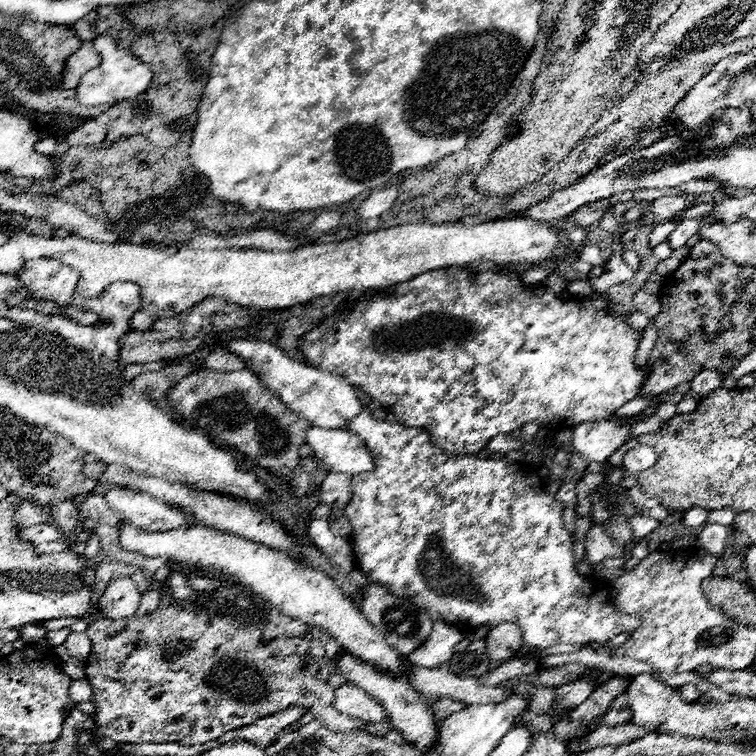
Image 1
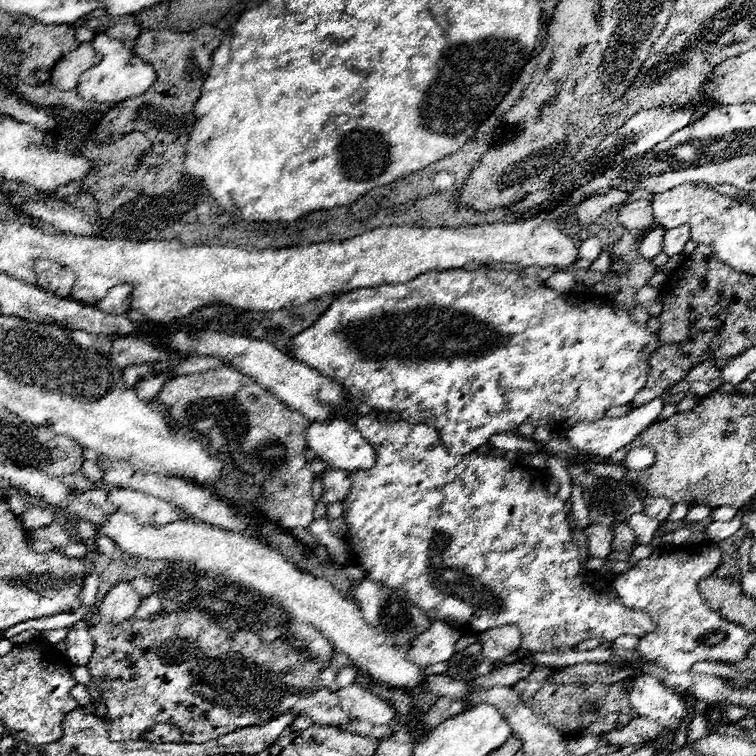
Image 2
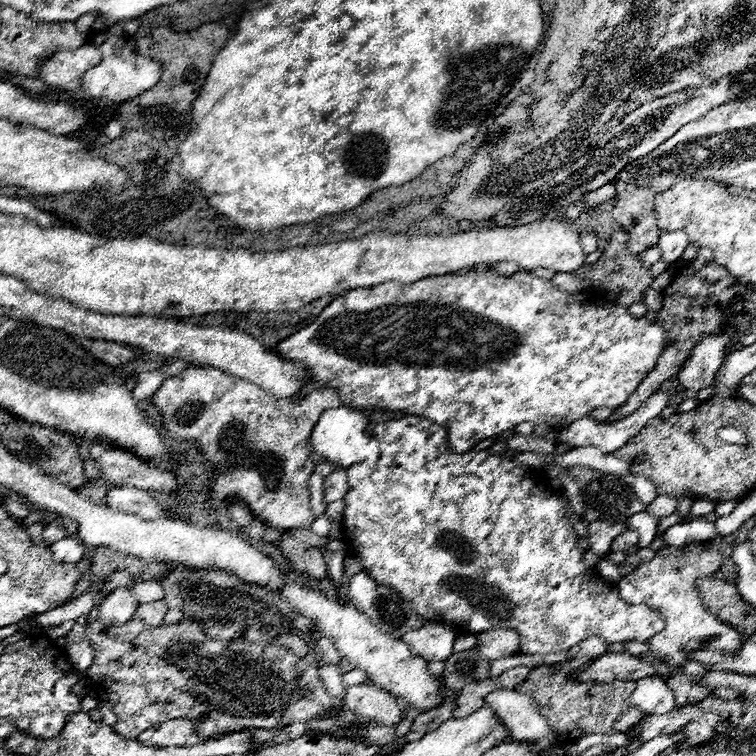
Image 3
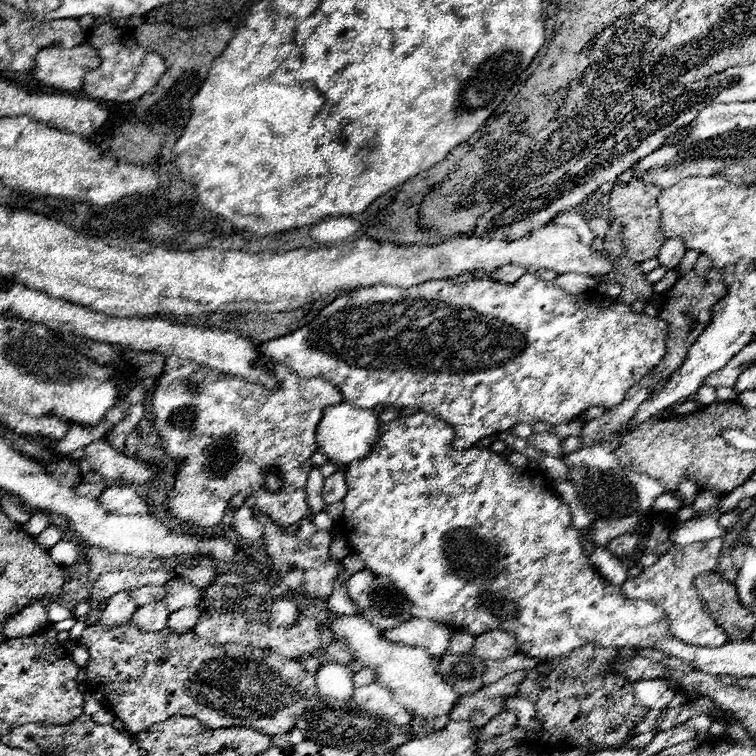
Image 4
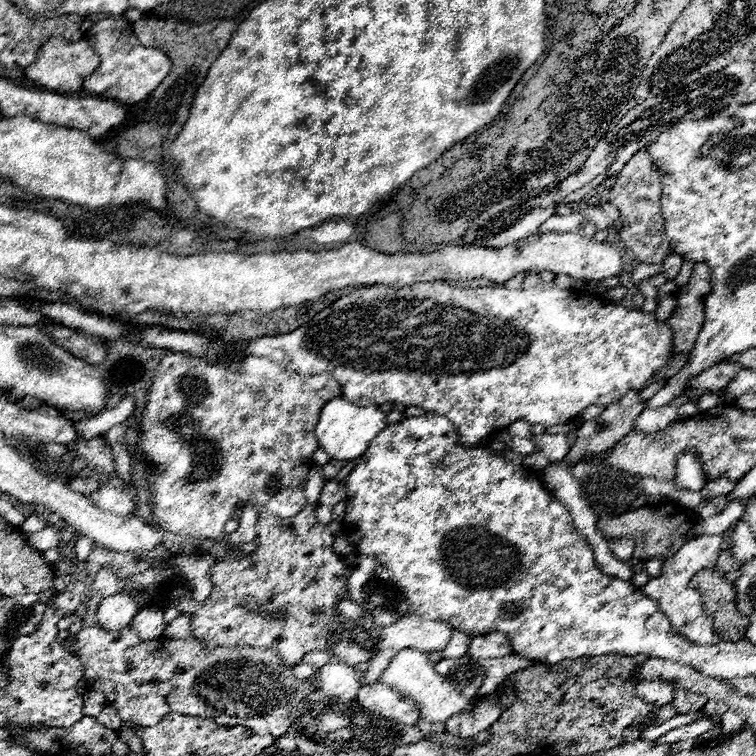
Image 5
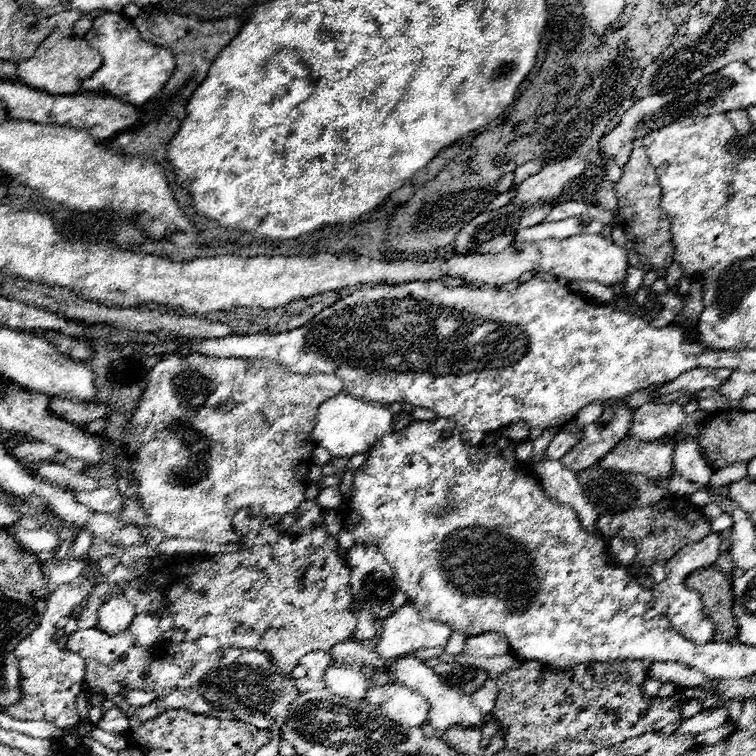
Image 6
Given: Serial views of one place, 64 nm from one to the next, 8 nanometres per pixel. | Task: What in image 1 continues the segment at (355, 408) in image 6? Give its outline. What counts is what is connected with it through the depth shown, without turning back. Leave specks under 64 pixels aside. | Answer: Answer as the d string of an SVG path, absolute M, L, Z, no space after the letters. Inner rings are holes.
M312 426L306 432L306 444L314 450L314 458L320 460L330 472L344 472L354 476L374 468L370 450L354 432Z

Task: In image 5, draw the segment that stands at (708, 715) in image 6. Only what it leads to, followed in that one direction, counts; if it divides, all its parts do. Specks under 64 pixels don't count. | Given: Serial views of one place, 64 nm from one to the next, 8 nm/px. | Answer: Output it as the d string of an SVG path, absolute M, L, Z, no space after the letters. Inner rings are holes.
M704 716L704 718L696 720L696 722L690 722L690 724L686 724L686 726L680 726L680 728L670 730L668 734L664 734L664 736L658 738L658 740L666 740L666 742L696 740L698 736L702 736L704 732L708 732L708 730L712 730L712 728L714 728L714 722L712 722L708 716Z

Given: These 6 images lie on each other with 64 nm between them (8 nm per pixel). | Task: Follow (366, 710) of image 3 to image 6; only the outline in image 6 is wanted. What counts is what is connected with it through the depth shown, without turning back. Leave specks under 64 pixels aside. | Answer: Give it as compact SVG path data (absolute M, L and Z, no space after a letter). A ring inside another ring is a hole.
M400 684L370 688L366 694L366 702L380 708L384 716L390 716L390 720L402 724L404 728L422 726L428 720L430 712L428 700Z

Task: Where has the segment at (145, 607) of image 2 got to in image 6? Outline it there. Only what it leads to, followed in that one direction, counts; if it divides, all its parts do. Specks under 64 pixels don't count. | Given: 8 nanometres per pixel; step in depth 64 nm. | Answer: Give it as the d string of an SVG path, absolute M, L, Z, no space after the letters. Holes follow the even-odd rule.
M138 614L138 616L132 620L132 624L130 624L128 630L132 632L132 636L134 636L134 640L136 640L138 646L148 648L148 646L160 642L162 632L160 632L160 628L158 628L158 622L160 622L160 620L158 620L156 616L148 616L148 614Z

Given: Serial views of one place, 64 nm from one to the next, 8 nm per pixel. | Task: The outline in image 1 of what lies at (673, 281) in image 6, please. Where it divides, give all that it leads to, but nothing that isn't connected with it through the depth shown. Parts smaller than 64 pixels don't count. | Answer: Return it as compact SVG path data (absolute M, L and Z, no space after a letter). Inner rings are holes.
M684 220L684 222L680 222L680 224L670 232L670 236L668 236L670 248L676 250L676 248L684 246L686 240L696 234L696 230L698 230L700 224L702 224L702 220Z

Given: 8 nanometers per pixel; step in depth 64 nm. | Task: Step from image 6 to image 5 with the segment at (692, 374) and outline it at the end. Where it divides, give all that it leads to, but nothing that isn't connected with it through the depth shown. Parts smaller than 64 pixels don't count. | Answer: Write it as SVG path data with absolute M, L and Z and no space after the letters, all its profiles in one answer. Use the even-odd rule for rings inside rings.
M718 364L718 366L712 366L712 368L696 374L690 380L690 388L722 390L722 388L726 388L726 384L730 384L730 380L734 378L734 374L738 370L740 370L738 364Z

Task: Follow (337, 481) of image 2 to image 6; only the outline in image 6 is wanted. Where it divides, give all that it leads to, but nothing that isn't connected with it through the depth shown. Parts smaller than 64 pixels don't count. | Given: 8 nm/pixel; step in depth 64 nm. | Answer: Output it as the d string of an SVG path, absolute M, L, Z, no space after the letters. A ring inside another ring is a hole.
M330 486L330 488L322 488L316 496L316 502L322 506L322 508L338 508L342 504L342 494L336 486Z

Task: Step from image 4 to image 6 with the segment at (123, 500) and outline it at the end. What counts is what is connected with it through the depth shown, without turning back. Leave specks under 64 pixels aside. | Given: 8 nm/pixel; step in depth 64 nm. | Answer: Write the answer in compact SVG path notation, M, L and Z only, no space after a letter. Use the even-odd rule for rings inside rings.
M98 488L98 490L82 490L76 492L76 502L84 504L94 512L120 512L124 502L116 494L116 488Z

